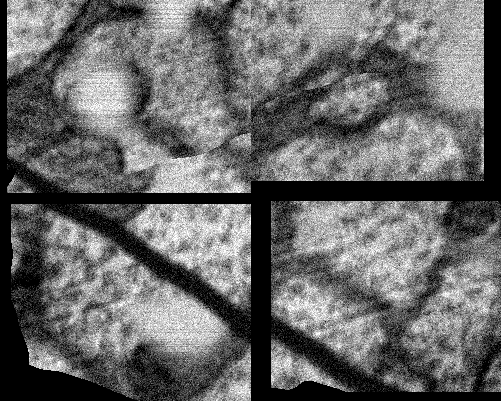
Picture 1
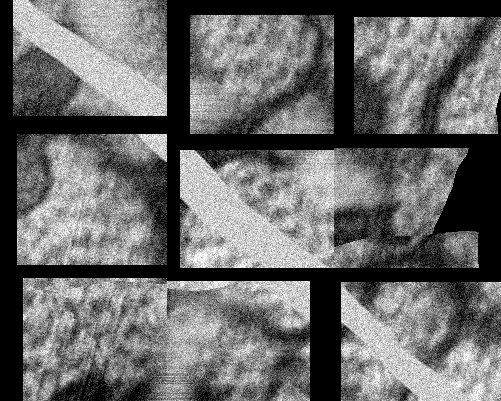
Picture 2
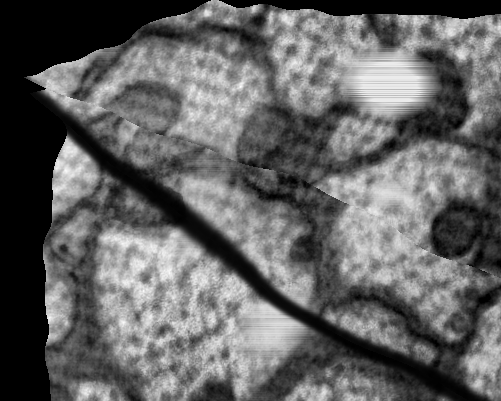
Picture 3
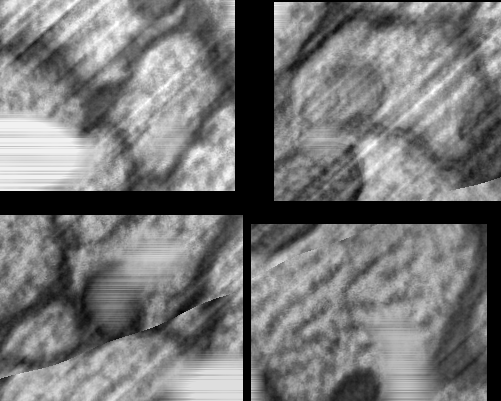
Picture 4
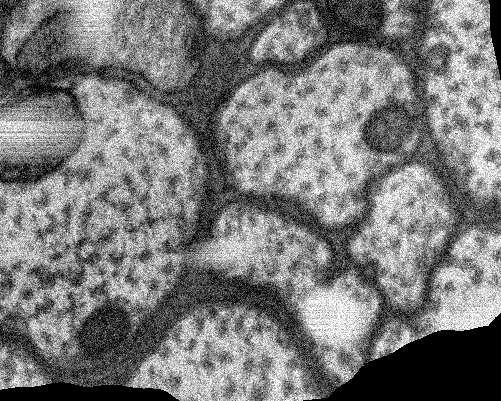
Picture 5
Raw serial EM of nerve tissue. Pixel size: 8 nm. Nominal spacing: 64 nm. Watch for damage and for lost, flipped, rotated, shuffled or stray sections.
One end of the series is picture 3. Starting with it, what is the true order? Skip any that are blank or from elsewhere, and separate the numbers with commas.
3, 4, 5, 2, 1

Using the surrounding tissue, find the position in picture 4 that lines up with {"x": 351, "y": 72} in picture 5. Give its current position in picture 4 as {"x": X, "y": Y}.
{"x": 133, "y": 366}

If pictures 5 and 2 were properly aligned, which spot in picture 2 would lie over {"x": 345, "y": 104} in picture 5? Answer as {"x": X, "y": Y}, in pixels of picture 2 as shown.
{"x": 329, "y": 198}

